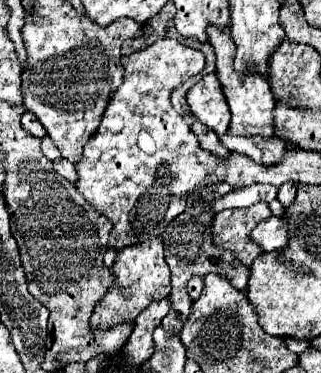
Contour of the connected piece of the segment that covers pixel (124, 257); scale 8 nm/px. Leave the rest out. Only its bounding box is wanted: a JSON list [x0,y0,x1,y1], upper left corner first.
[92,237,170,329]

